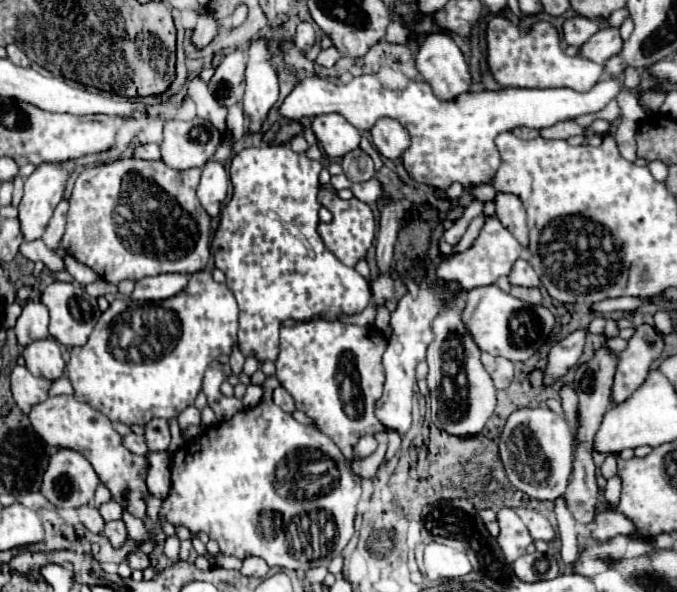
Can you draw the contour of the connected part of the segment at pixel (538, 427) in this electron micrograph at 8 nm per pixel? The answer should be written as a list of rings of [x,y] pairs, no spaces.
[[[518,408],[510,414],[502,430],[500,458],[514,488],[536,500],[556,500],[566,492],[572,474],[574,452],[570,428],[566,420],[550,408]]]

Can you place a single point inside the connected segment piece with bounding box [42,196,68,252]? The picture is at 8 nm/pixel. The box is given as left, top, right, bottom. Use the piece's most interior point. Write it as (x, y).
(53, 235)

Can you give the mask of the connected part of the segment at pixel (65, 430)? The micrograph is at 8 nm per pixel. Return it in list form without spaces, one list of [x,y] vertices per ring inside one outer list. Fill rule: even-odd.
[[[54,396],[42,404],[36,404],[30,412],[30,422],[34,430],[56,448],[70,448],[80,452],[96,470],[100,482],[110,490],[112,500],[124,506],[132,516],[146,520],[146,498],[150,496],[146,486],[146,476],[150,470],[146,456],[132,454],[126,446],[122,436],[114,430],[112,422],[98,410],[88,404],[74,400],[74,396]]]

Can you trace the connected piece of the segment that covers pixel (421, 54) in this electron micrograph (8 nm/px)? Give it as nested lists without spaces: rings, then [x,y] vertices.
[[[430,34],[426,38],[426,42],[418,48],[416,68],[422,74],[422,78],[432,86],[434,96],[440,100],[454,100],[456,96],[472,90],[472,76],[464,60],[464,54],[448,34]]]

